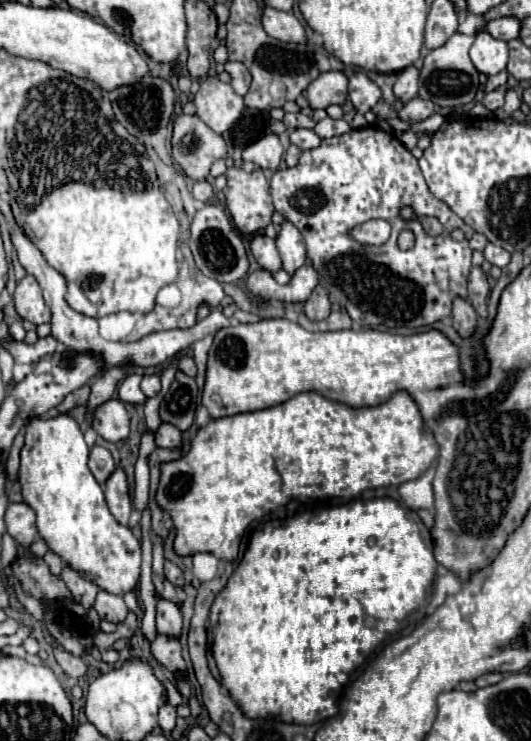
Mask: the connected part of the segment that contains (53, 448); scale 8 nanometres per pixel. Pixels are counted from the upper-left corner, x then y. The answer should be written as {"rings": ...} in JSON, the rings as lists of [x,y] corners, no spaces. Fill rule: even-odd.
{"rings":[[[58,414],[50,420],[30,420],[20,458],[22,496],[36,512],[38,534],[48,548],[100,590],[110,594],[134,590],[142,564],[140,542],[128,526],[110,514],[102,486],[88,470],[88,446],[78,422],[68,414]]]}

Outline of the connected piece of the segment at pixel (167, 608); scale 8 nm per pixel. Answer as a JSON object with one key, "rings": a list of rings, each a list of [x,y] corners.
{"rings":[[[158,598],[156,604],[156,628],[160,634],[166,636],[180,636],[182,630],[182,614],[180,608],[176,606],[176,602],[166,600],[166,598]]]}

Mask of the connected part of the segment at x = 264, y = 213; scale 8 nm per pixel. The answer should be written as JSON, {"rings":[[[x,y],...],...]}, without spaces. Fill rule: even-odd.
{"rings":[[[228,168],[226,180],[226,206],[242,234],[254,236],[272,224],[274,204],[270,198],[270,184],[260,168],[250,174],[238,168]]]}

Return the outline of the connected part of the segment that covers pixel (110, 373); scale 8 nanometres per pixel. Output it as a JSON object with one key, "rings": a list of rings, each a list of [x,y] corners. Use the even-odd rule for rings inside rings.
{"rings":[[[132,366],[112,368],[112,370],[106,370],[104,376],[94,378],[94,380],[90,382],[92,392],[90,392],[90,398],[88,398],[88,404],[86,404],[86,424],[88,424],[88,426],[92,424],[92,418],[94,418],[96,408],[112,398],[112,394],[114,394],[118,382],[120,382],[130,370],[132,370]]]}

